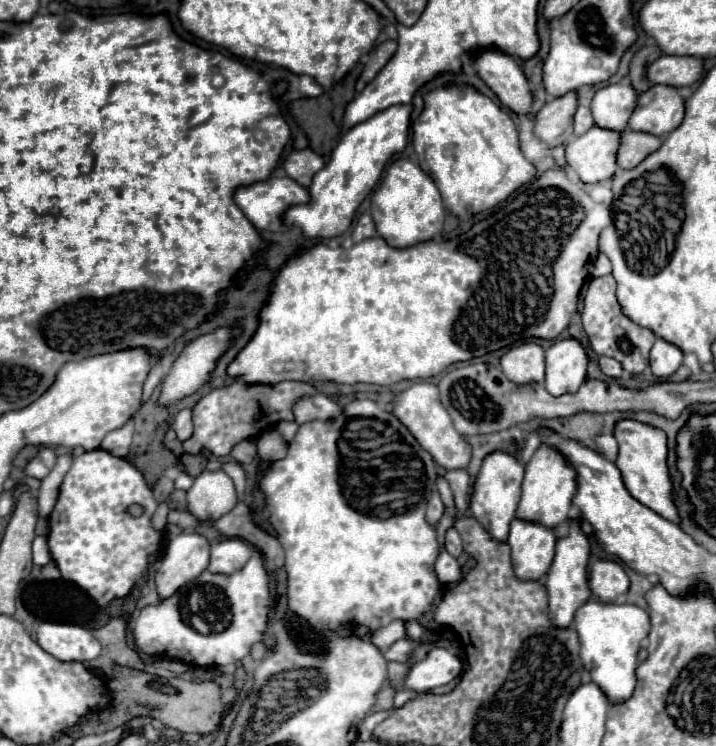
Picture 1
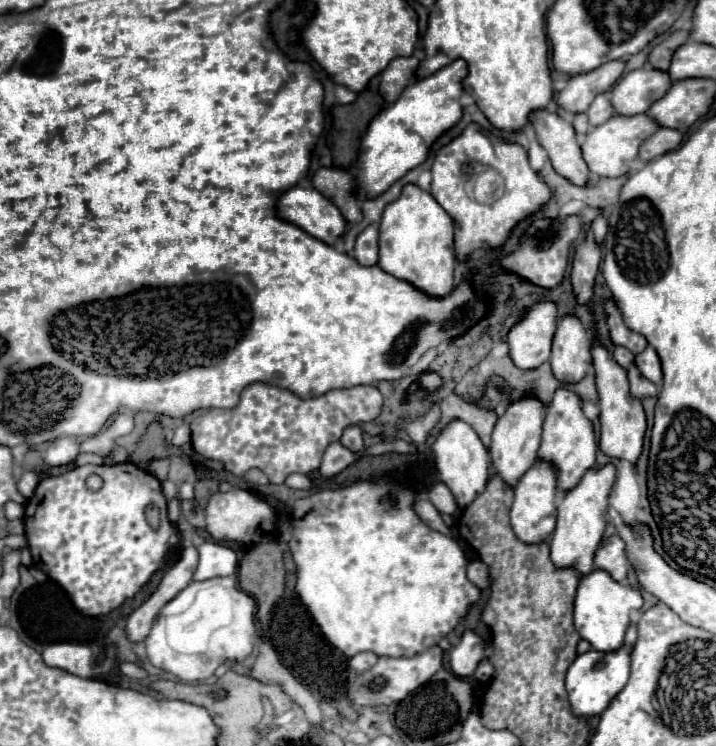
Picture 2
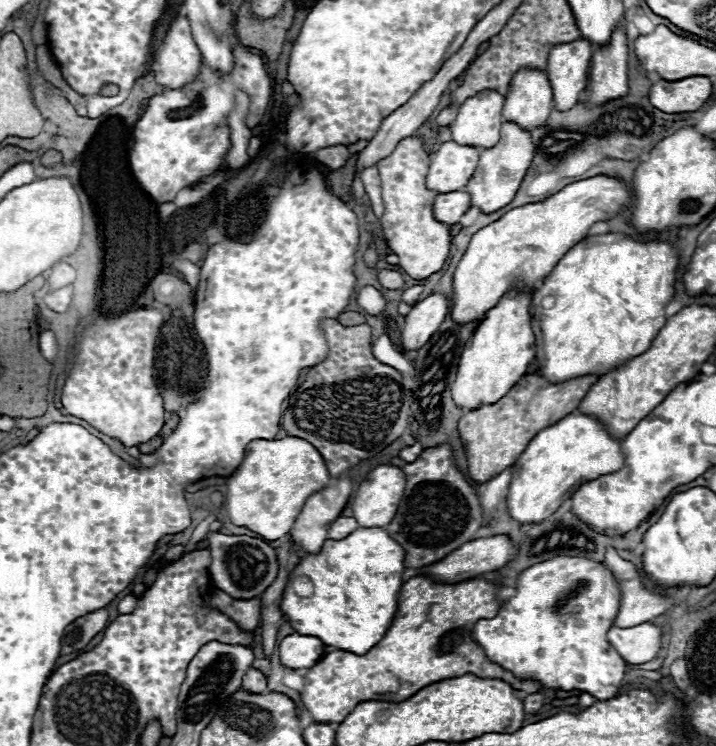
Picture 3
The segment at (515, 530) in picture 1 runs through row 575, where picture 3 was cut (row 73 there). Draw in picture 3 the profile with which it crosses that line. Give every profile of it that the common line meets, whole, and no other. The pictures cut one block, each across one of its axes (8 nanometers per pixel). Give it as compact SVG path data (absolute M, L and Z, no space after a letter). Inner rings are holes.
M520 68L510 82L502 114L504 120L512 120L526 130L534 130L546 124L552 106L552 86L546 72Z

